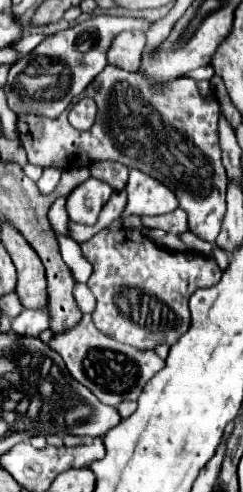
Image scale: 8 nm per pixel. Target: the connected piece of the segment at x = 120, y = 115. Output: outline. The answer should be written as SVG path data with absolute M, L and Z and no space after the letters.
M107 65L101 75L89 83L89 87L81 93L81 97L93 97L99 115L95 125L89 131L77 131L69 125L67 113L61 113L57 119L41 117L41 115L19 115L17 117L17 129L21 143L27 151L29 163L41 165L41 167L59 167L59 169L73 169L73 167L87 167L95 161L119 161L131 169L141 169L143 173L155 177L157 181L165 183L179 199L179 207L187 211L189 215L189 227L191 233L197 237L213 243L217 239L221 221L225 217L225 191L227 191L227 175L225 167L221 163L221 147L219 147L219 133L217 133L217 123L219 123L219 103L215 95L205 97L201 95L197 81L189 77L175 79L173 83L167 83L165 87L149 87L145 79L137 73L121 71L113 65Z

